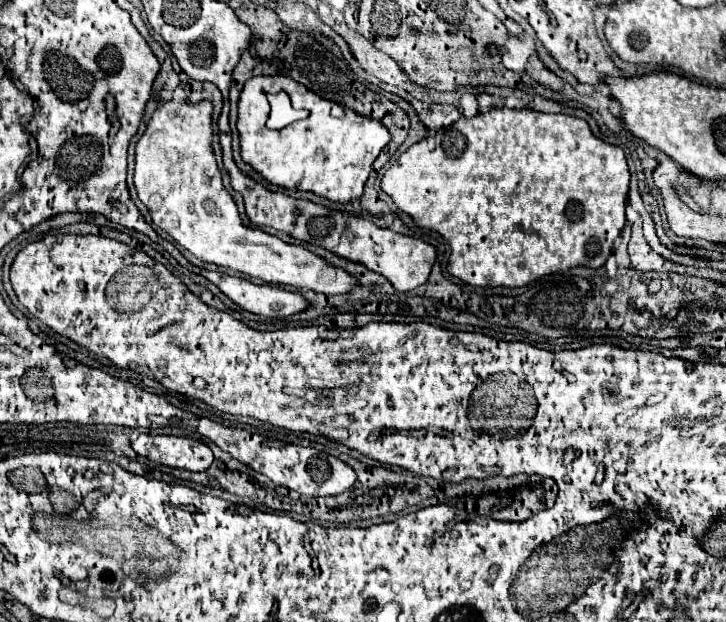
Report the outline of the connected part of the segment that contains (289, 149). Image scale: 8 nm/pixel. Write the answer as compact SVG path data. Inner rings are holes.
M289 76L249 78L239 98L237 130L241 136L241 158L275 186L309 190L333 202L349 202L353 198L361 198L363 186L371 172L371 164L375 162L379 152L391 142L389 130L379 120L361 116L355 110L347 110L345 118L333 118L329 114L329 100L309 100L307 96L315 96L315 92L307 90L303 84L295 82ZM279 90L285 90L293 98L295 109L309 110L311 116L307 120L293 122L283 130L267 130L270 105L265 94ZM299 94L303 94L301 102Z

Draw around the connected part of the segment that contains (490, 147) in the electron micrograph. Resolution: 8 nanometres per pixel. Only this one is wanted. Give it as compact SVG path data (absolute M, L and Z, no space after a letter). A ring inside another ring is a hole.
M491 108L487 112L479 112L473 118L459 118L449 128L441 128L435 136L427 136L421 142L407 148L397 162L383 174L381 188L385 194L393 198L399 210L409 214L417 226L439 232L451 246L451 258L447 270L457 276L459 280L473 284L473 286L509 286L519 288L533 280L539 280L545 274L565 272L573 266L587 266L587 268L601 268L611 254L613 240L619 236L621 228L625 226L625 200L629 192L629 168L625 154L619 146L605 144L603 140L595 138L589 130L587 122L581 118L573 118L567 114L545 114L531 108Z

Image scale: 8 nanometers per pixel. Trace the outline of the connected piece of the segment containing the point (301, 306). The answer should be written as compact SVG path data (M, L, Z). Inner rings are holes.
M197 268L201 276L211 280L227 298L245 308L247 312L265 316L265 318L283 318L305 310L309 304L301 294L293 294L269 284L253 284L245 278L233 278L229 274L209 272Z

